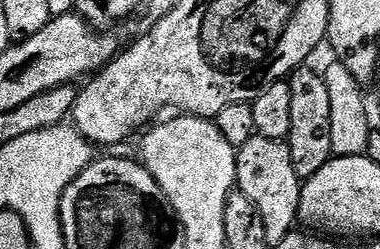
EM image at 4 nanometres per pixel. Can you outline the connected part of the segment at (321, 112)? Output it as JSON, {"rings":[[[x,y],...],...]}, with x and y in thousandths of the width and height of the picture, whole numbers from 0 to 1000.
{"rings":[[[792,269],[755,313],[763,349],[763,526],[753,554],[763,590],[763,655],[774,655],[774,687],[792,719],[816,703],[837,703],[847,671],[874,643],[874,578],[868,574],[868,365],[858,365],[858,333],[839,289],[813,269]]]}

